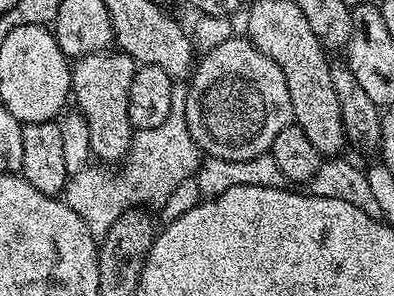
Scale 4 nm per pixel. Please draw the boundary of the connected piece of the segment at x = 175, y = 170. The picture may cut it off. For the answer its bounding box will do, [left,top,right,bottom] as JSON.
[63,82,202,242]

